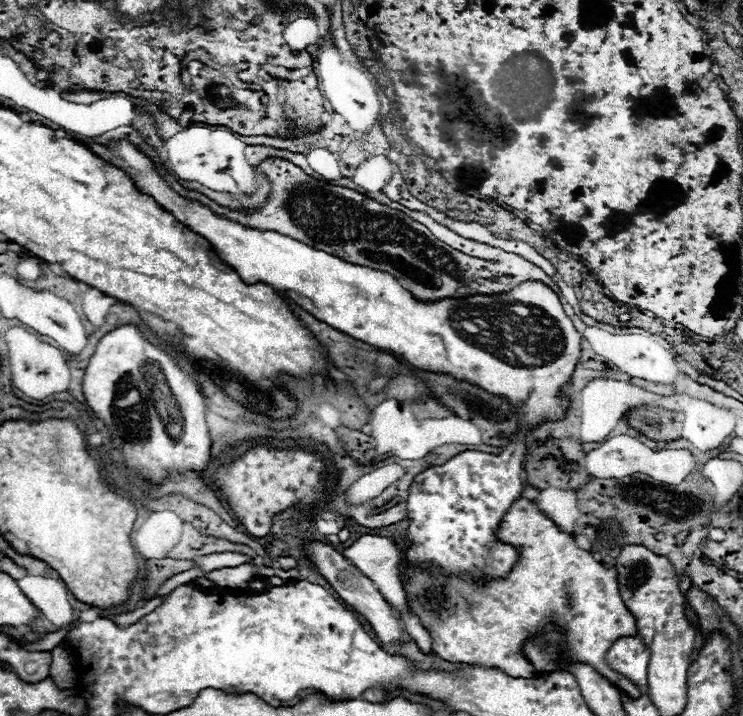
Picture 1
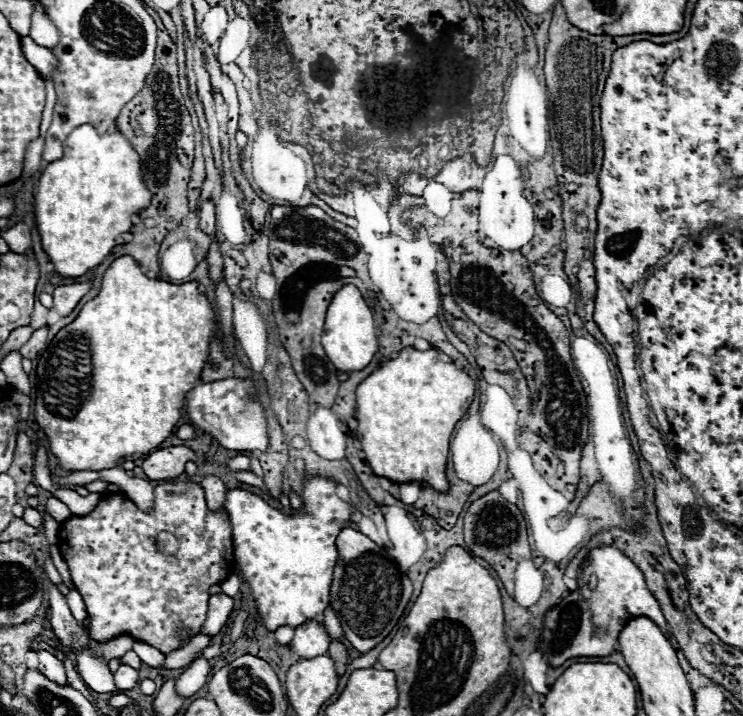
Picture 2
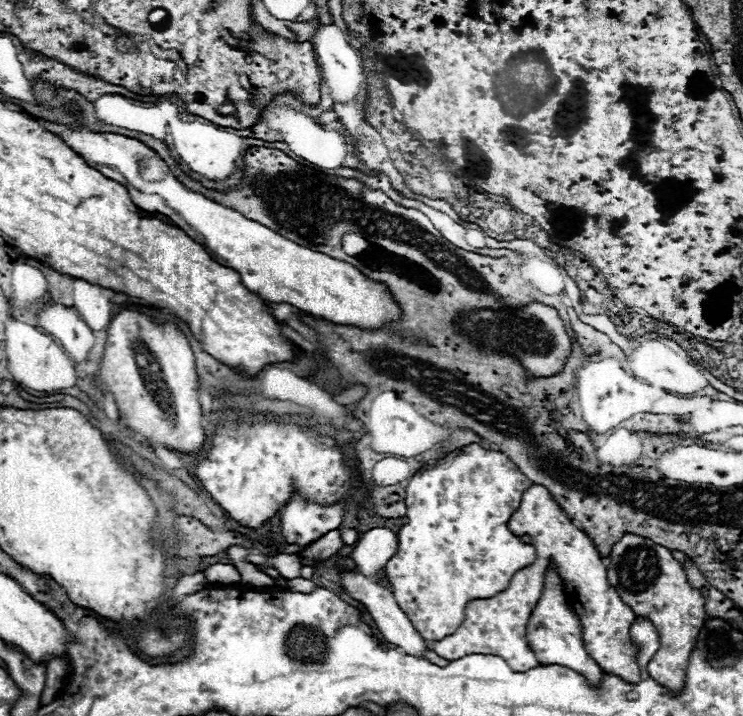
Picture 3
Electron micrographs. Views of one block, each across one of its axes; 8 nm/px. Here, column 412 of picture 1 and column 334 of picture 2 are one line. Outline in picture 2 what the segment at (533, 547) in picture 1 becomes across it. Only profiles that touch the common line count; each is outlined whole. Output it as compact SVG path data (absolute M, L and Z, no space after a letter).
M344 528L338 538L338 562L330 588L330 606L340 618L344 636L362 654L376 648L396 626L412 596L410 578L398 568L396 560L370 538L354 528Z

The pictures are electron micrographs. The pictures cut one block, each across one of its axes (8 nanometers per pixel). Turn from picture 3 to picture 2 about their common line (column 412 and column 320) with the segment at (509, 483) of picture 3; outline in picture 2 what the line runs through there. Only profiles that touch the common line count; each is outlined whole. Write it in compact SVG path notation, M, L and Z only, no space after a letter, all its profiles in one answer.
M304 476L302 480L302 508L292 512L280 512L272 508L260 496L232 488L226 490L226 512L232 518L232 536L234 536L234 556L238 564L238 572L250 586L250 594L254 598L256 610L262 616L268 630L276 630L280 626L300 626L302 622L314 620L318 624L324 622L324 610L330 604L330 584L332 570L336 566L336 536L342 528L352 522L354 508L350 502L344 502L336 496L336 482L320 476Z

